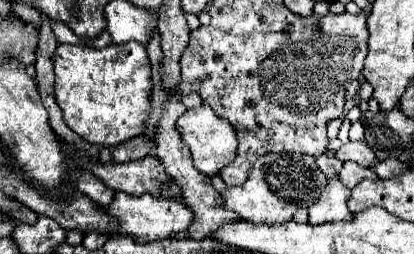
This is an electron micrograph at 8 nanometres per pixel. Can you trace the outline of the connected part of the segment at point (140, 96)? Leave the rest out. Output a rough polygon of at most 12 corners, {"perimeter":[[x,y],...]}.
{"perimeter":[[59,44],[55,98],[115,148],[151,116],[143,44]]}

